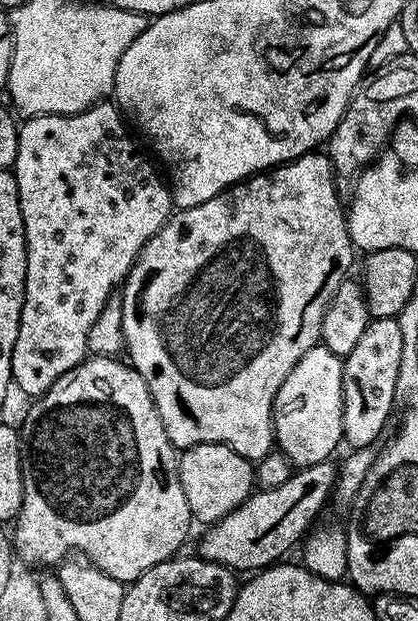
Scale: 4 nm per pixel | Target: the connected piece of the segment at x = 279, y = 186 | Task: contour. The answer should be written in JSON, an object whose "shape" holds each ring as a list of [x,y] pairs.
{"shape":[[[322,150],[306,152],[286,164],[259,172],[239,184],[230,185],[220,194],[216,194],[216,198],[200,202],[200,206],[177,209],[170,219],[164,222],[164,226],[160,226],[158,233],[142,247],[138,261],[132,265],[120,288],[124,306],[124,352],[132,367],[144,378],[152,394],[152,402],[164,422],[164,430],[174,443],[175,449],[185,450],[197,444],[223,444],[236,450],[236,454],[240,454],[244,459],[259,462],[275,447],[276,394],[280,386],[284,386],[284,378],[292,374],[292,366],[296,366],[296,362],[300,362],[306,351],[321,341],[324,310],[328,302],[332,302],[332,294],[336,294],[342,281],[347,279],[349,272],[346,271],[353,266],[354,256],[356,257],[354,243],[346,229],[344,204],[338,199],[340,193],[334,184],[334,171],[329,155]]]}

